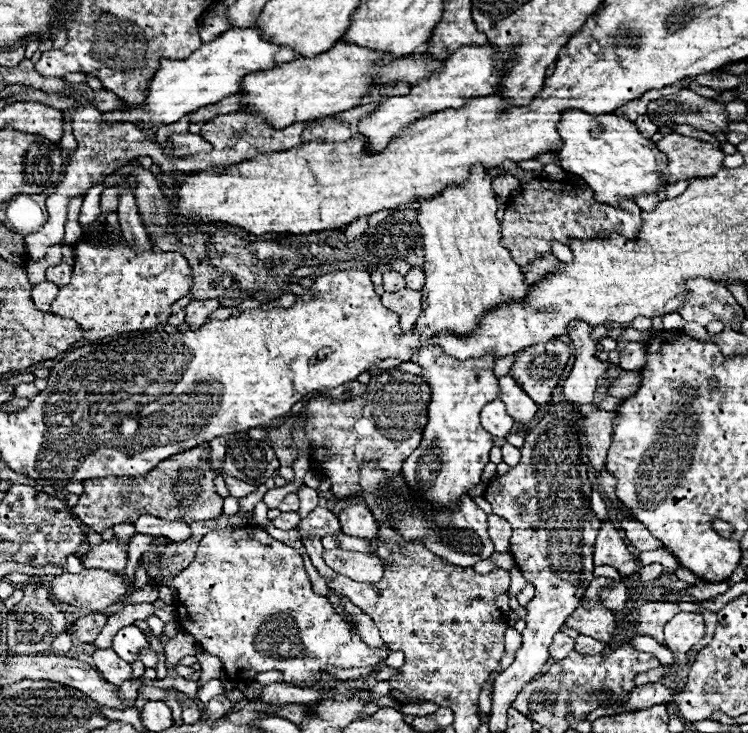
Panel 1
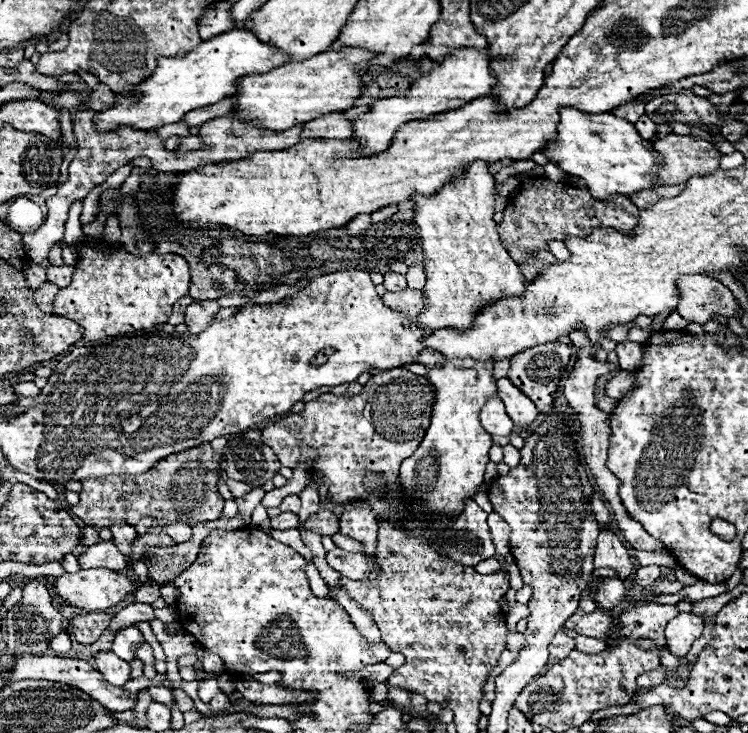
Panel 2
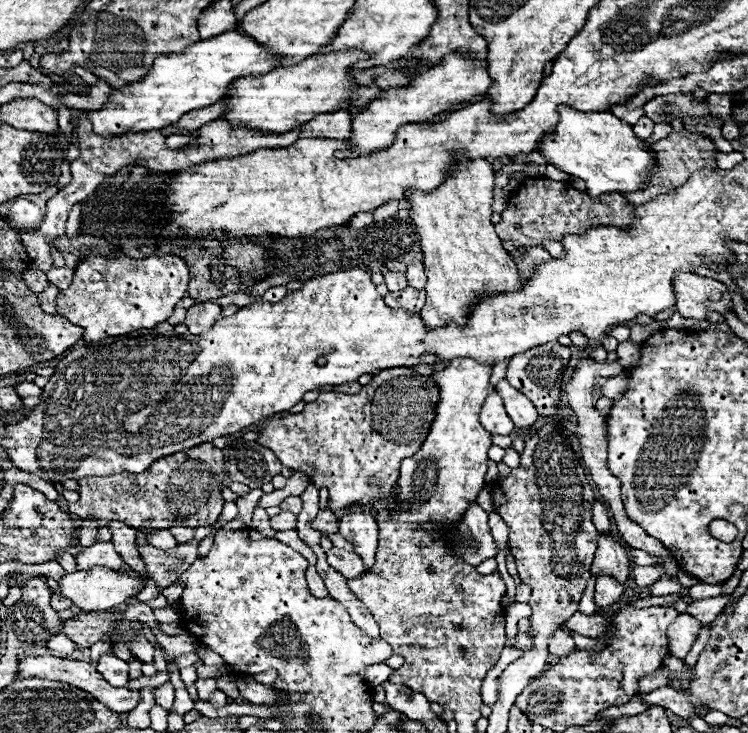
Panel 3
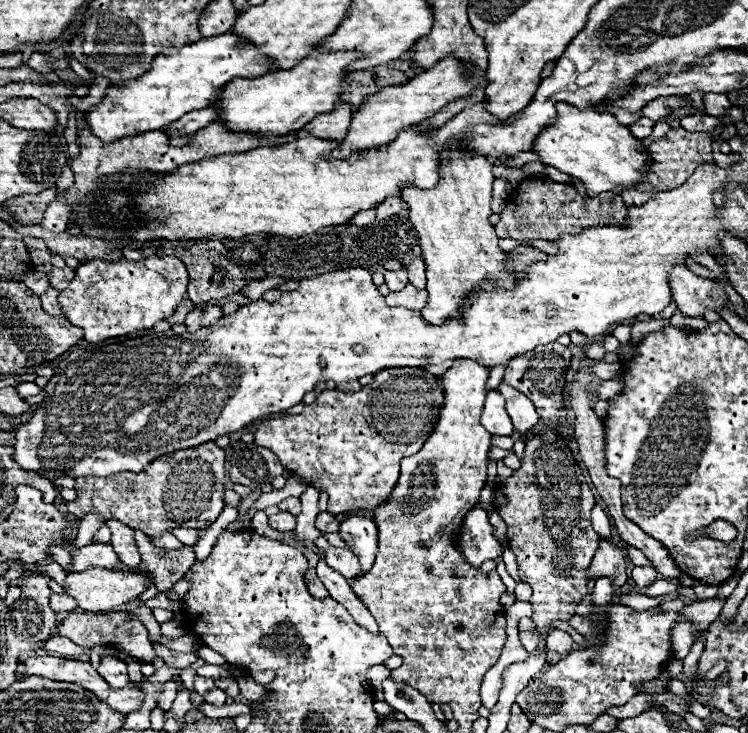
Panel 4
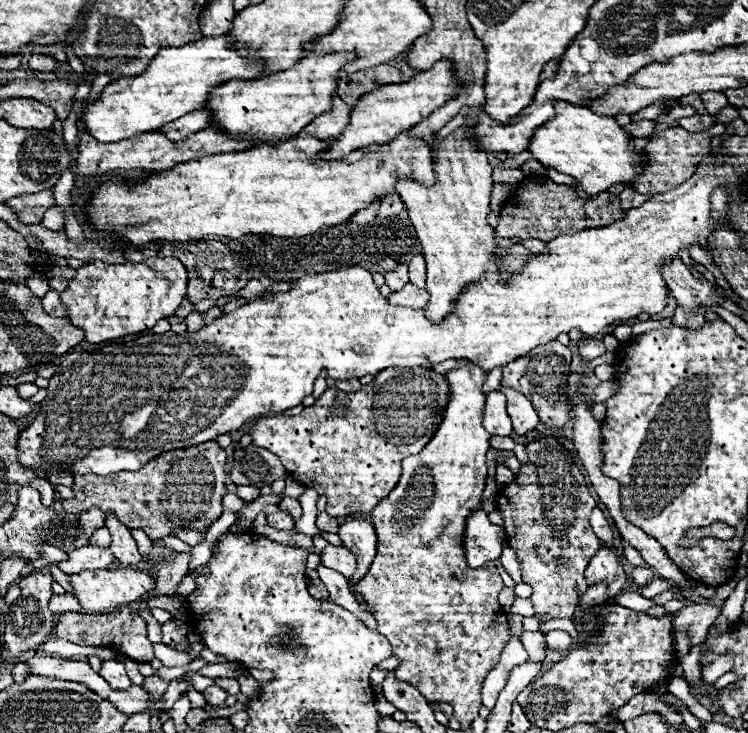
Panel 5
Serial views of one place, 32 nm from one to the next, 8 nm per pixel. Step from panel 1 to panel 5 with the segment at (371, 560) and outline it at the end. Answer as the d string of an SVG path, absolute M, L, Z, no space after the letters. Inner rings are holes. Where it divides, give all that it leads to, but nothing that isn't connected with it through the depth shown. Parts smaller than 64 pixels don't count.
M328 544L322 550L322 564L326 568L332 568L332 570L344 574L346 578L350 578L356 572L356 556L344 546Z

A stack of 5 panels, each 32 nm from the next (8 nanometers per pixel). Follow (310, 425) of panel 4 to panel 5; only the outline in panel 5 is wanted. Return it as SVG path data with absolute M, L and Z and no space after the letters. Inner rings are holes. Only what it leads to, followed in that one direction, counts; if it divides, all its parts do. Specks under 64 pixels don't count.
M432 364L416 368L386 368L358 392L346 394L338 388L328 388L298 416L262 416L252 422L248 432L256 446L274 452L282 460L290 476L300 480L306 488L326 494L326 512L330 516L368 514L398 484L402 472L400 462L410 454L418 454L430 442L442 420L442 410L448 402L448 382L442 374L432 372L430 366Z

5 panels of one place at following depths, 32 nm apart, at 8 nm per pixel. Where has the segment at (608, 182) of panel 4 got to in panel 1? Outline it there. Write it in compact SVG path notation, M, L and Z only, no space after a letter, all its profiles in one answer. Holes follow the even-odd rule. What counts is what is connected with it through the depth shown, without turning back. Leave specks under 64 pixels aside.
M564 112L562 116L562 126L558 128L564 146L562 150L556 152L556 156L560 156L562 160L562 168L566 172L572 172L576 176L580 176L592 190L594 190L594 198L602 204L610 204L610 206L618 206L618 202L622 198L634 200L638 196L644 194L656 194L660 188L666 188L668 184L662 180L662 172L668 166L668 156L664 156L664 152L660 152L656 148L656 142L652 142L650 138L644 138L640 134L640 130L636 128L634 122L630 122L628 118L620 118L616 114L591 115L586 112Z

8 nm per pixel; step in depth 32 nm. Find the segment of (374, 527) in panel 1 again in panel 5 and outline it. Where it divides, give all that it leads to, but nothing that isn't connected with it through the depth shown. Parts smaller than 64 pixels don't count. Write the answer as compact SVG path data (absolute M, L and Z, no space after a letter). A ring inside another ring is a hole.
M350 518L340 526L338 536L342 538L344 546L348 546L356 558L358 558L358 570L350 578L350 588L352 582L358 582L370 568L374 554L376 554L376 532L370 520L364 518Z

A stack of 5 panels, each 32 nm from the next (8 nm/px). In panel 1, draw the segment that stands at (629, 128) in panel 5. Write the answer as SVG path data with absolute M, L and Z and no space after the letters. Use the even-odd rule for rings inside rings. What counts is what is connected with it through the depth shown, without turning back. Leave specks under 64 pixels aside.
M647 114L639 116L635 123L645 138L651 138L658 131L658 127L649 119Z

